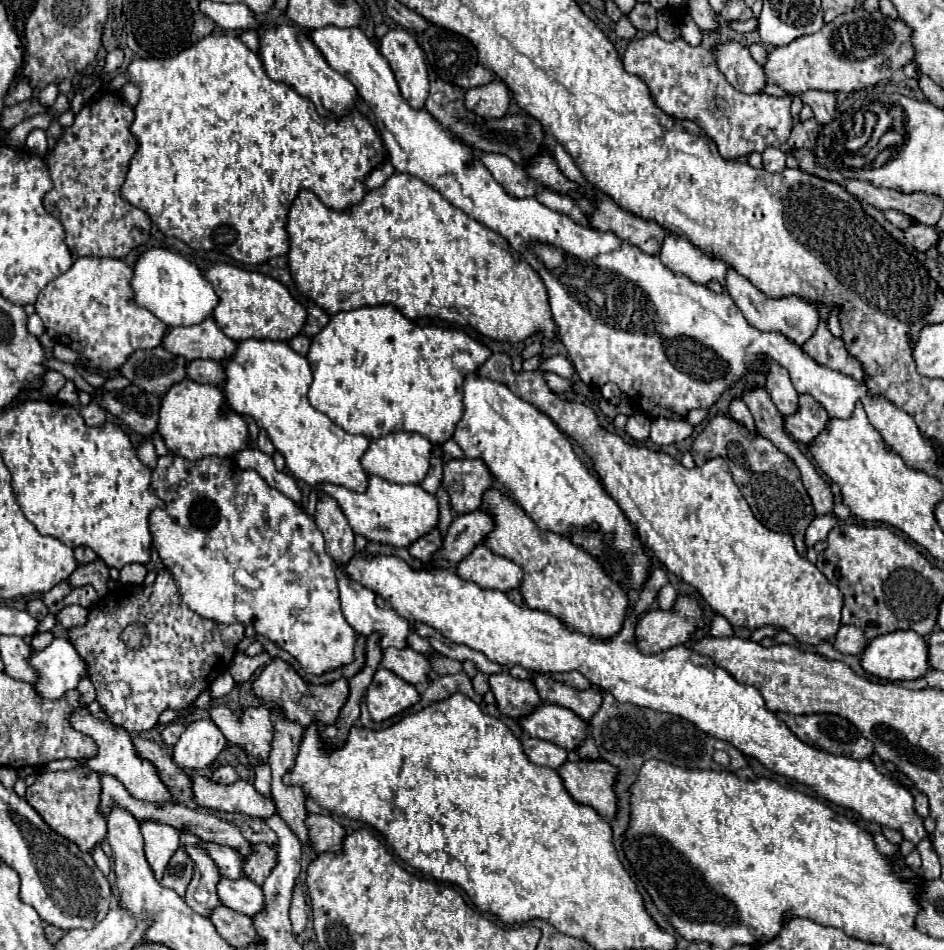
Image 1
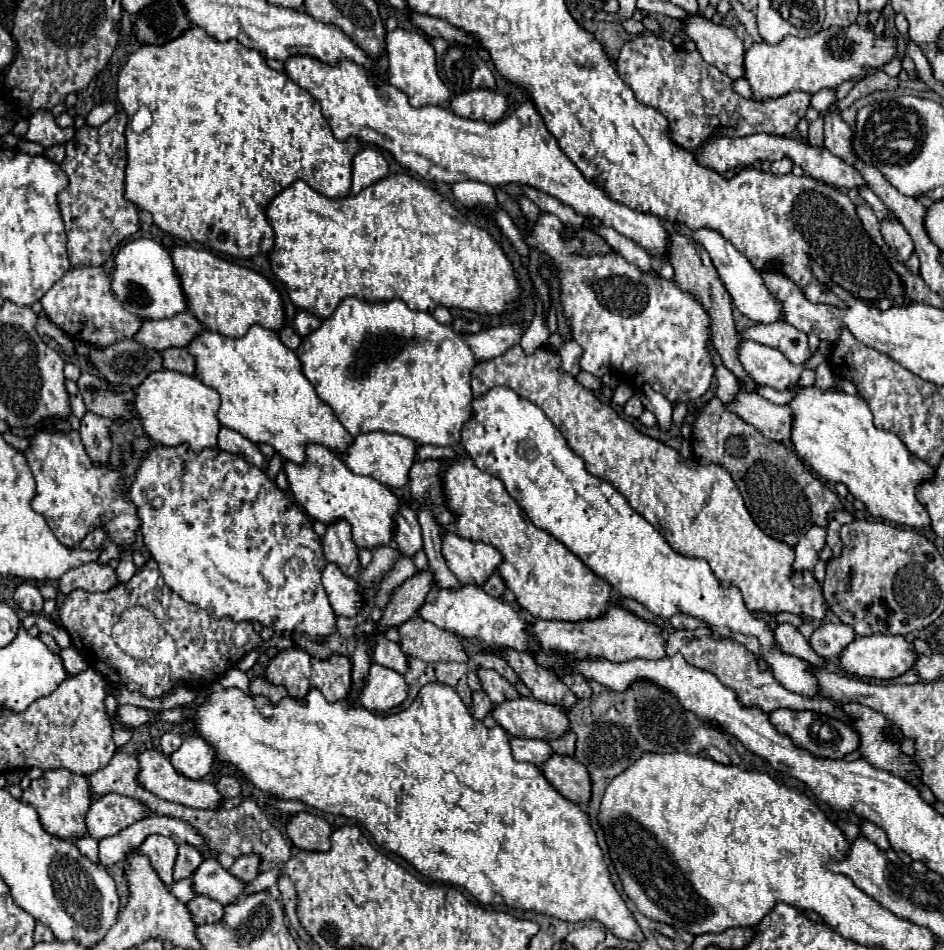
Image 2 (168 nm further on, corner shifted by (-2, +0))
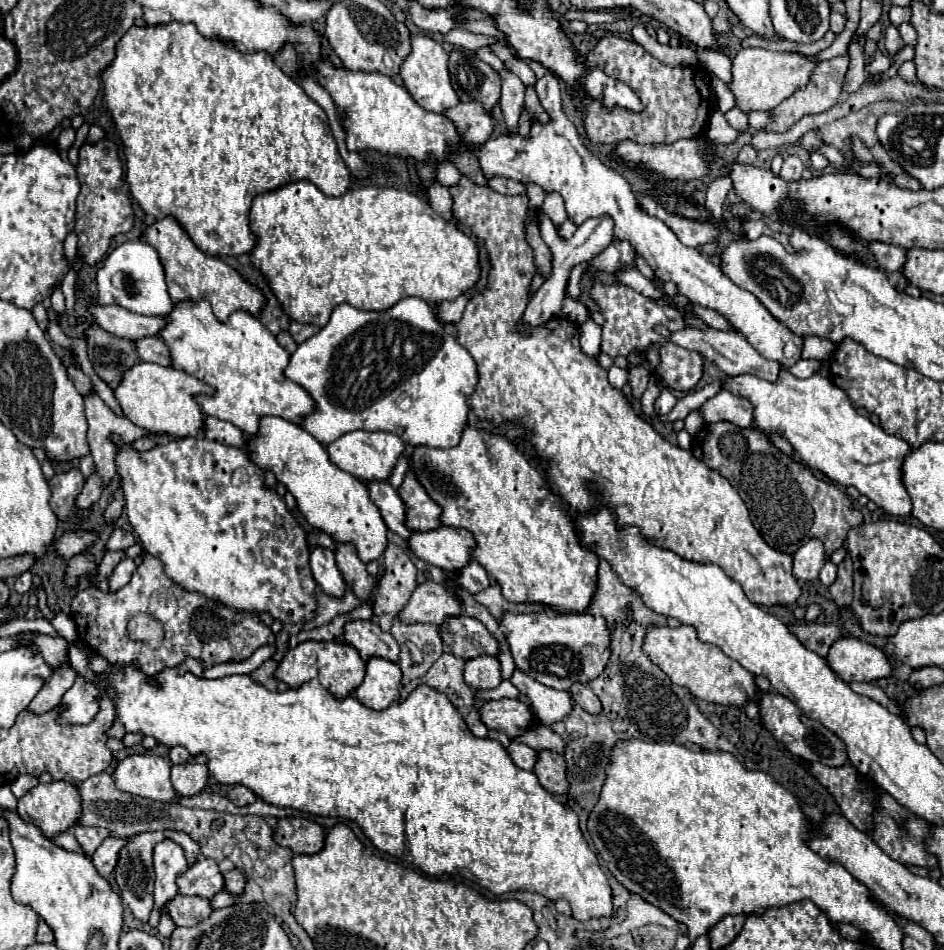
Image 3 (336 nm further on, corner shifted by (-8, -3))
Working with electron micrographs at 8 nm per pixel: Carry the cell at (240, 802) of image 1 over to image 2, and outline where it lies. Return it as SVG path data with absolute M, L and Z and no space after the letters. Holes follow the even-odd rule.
M146 750L144 754L140 754L140 764L142 764L142 770L138 774L140 784L146 790L150 790L152 794L156 794L156 796L160 796L160 798L164 798L168 802L184 804L184 806L190 806L190 808L210 808L210 810L218 810L222 806L222 802L224 802L224 796L216 790L214 784L182 776L180 772L174 770L170 760L158 750Z

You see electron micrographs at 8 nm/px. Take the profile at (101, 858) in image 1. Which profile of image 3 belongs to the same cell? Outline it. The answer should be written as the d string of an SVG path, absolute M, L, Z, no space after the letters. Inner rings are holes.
M64 831L64 833L56 835L56 837L54 837L54 845L58 845L58 847L64 847L66 851L82 853L82 851L80 851L80 845L76 843L76 839L74 839L74 835L72 835L72 831Z

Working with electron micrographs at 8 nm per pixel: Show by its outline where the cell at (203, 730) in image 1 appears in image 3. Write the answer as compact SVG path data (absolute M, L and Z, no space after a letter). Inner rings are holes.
M192 757L186 765L172 765L172 787L178 795L198 795L208 779L206 759L204 757Z

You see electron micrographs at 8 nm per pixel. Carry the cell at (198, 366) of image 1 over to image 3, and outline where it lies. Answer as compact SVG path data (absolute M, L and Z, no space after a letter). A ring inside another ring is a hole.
M142 337L134 341L136 353L142 361L158 363L158 365L170 365L168 359L168 347L164 347L164 341L158 337Z

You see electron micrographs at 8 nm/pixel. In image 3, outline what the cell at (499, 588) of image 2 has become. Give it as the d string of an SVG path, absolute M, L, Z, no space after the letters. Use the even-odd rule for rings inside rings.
M470 561L466 567L462 567L458 573L456 573L456 581L468 591L468 593L478 593L482 589L486 589L490 585L490 577L488 573L484 571L484 567L480 567L480 563L476 561Z

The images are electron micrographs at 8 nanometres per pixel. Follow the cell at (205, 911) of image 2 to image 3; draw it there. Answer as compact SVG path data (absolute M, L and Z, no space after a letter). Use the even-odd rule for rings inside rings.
M180 893L174 895L160 909L160 913L166 913L166 907L168 907L168 913L170 913L172 921L176 925L182 925L182 927L192 927L212 913L212 907L210 907L208 899L196 899L196 897L188 897L188 895L180 895Z

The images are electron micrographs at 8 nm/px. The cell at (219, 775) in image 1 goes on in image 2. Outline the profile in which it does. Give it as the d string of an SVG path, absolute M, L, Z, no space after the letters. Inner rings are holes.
M222 776L222 778L218 780L216 788L220 790L220 794L222 794L224 798L234 798L234 796L240 794L240 784L238 784L238 780L236 780L234 776Z

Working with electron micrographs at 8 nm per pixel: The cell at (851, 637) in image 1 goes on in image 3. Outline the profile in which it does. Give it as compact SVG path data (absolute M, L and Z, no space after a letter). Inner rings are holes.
M790 623L788 631L796 635L796 639L810 651L826 657L830 645L840 637L840 629L836 625L822 625L822 623Z

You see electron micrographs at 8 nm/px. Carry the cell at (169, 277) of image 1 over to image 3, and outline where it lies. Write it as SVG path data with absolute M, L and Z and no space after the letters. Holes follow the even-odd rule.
M126 241L112 249L100 263L96 283L98 283L97 302L104 305L116 305L118 301L120 307L140 315L166 315L168 311L172 311L174 305L166 291L164 271L156 255L156 249L144 241Z

